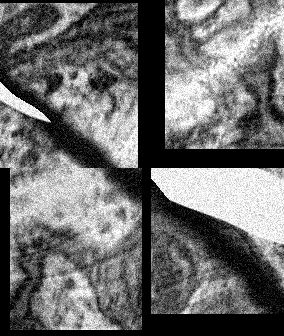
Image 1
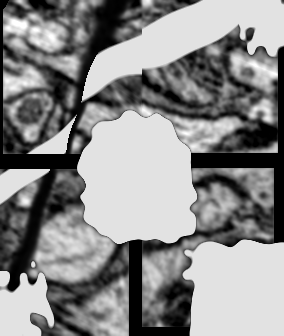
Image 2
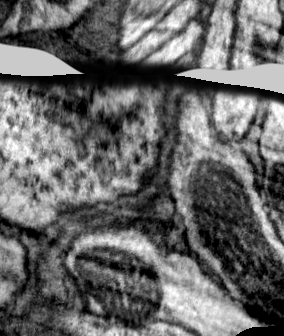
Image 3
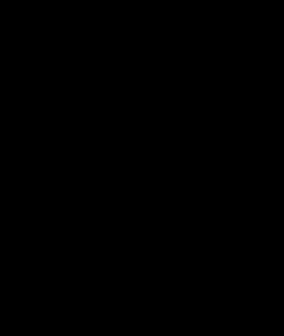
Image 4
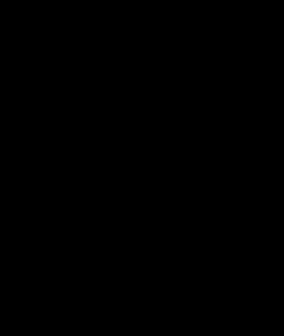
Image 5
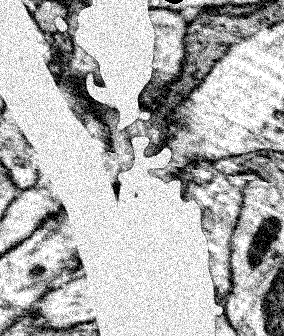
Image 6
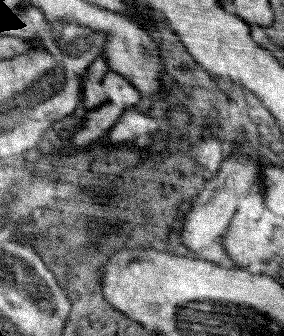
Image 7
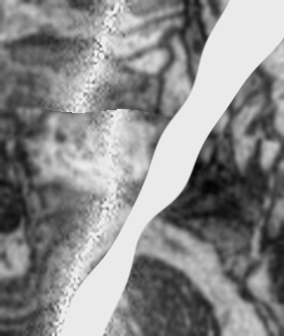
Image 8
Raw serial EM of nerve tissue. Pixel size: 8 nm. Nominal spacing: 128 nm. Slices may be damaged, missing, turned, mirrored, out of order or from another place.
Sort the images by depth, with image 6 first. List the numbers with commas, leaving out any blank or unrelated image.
6, 2, 7, 8, 3, 1

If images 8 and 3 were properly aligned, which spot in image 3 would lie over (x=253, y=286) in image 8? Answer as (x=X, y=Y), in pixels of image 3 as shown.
(x=196, y=236)

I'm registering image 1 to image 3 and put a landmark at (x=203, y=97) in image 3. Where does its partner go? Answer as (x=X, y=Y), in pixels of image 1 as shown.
(x=247, y=101)

